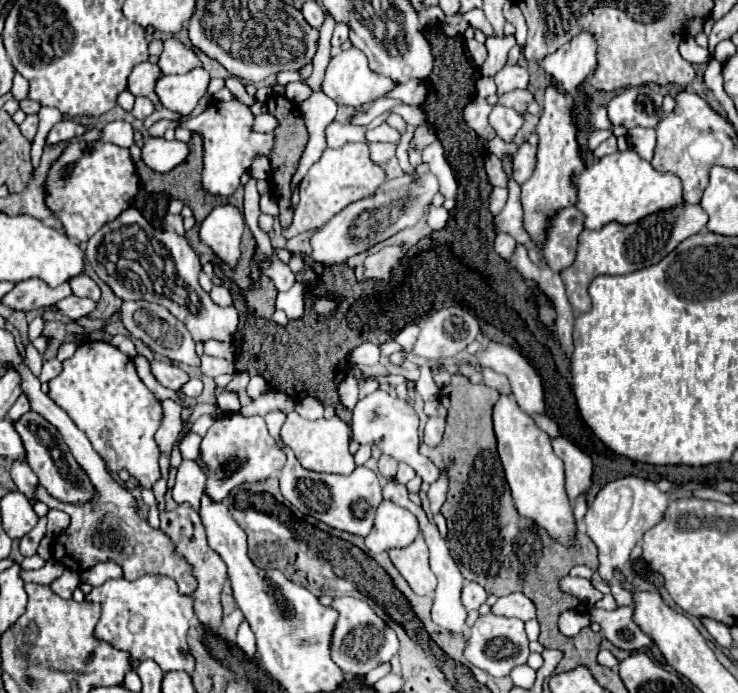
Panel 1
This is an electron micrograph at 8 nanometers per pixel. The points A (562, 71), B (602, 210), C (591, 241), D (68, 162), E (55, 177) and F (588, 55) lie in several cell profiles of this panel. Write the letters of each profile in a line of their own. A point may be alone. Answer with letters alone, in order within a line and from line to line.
A F
B
C
D E

